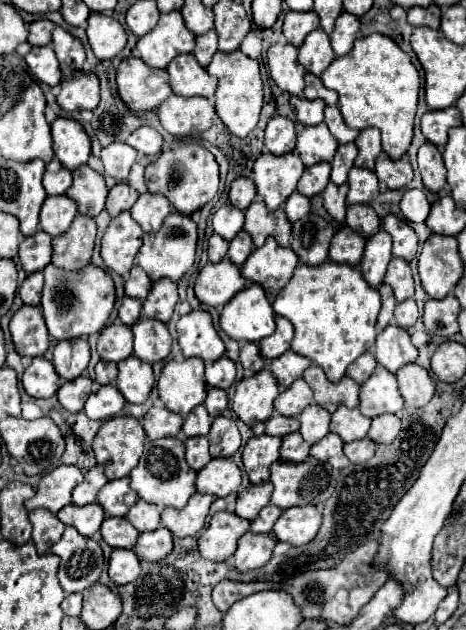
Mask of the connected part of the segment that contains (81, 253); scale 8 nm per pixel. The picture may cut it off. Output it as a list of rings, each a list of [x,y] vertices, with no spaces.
[[[78,215],[70,229],[52,241],[52,265],[64,271],[82,271],[90,265],[96,225],[92,217]]]

